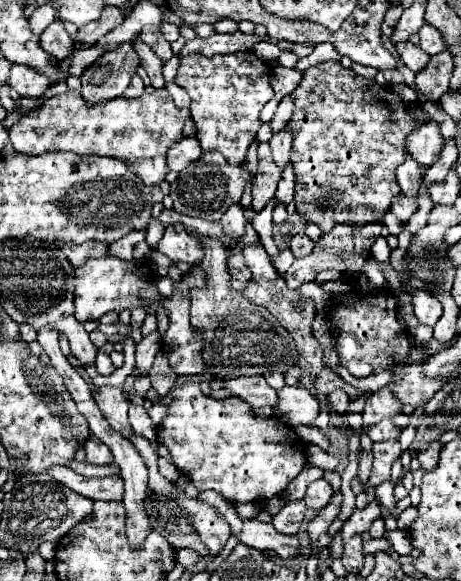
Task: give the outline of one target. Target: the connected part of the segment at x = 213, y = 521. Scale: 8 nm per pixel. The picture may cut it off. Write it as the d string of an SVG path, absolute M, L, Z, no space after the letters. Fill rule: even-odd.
M178 488L180 492L180 502L182 506L190 512L192 520L194 520L194 526L208 550L208 556L218 556L220 550L224 548L226 540L230 538L230 526L226 524L226 520L220 518L220 514L206 506L204 502L196 500L196 498L186 498L186 494Z

